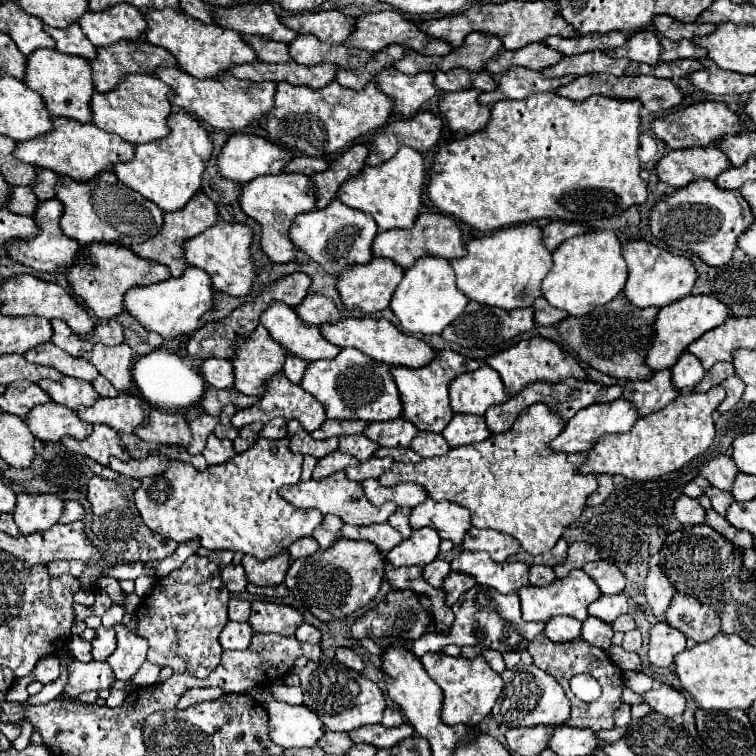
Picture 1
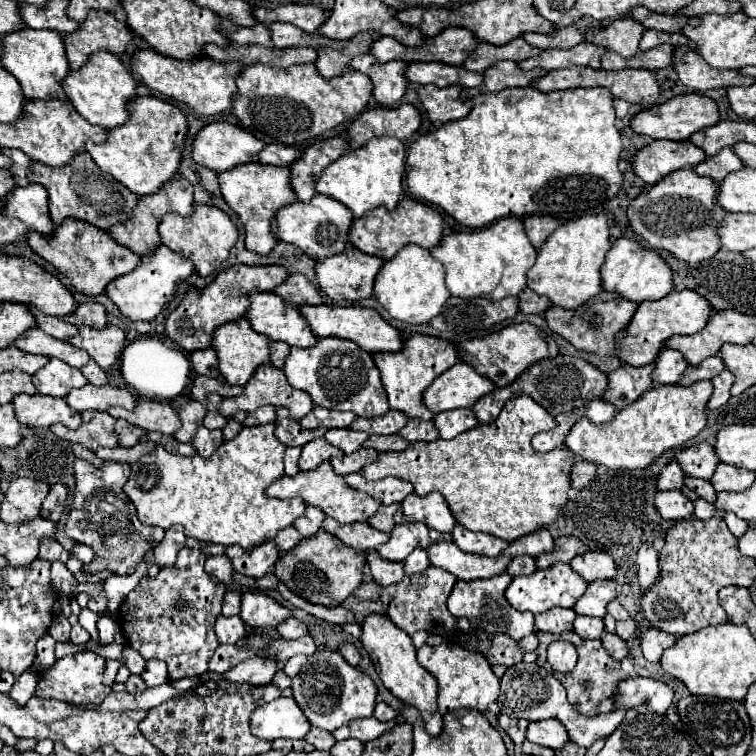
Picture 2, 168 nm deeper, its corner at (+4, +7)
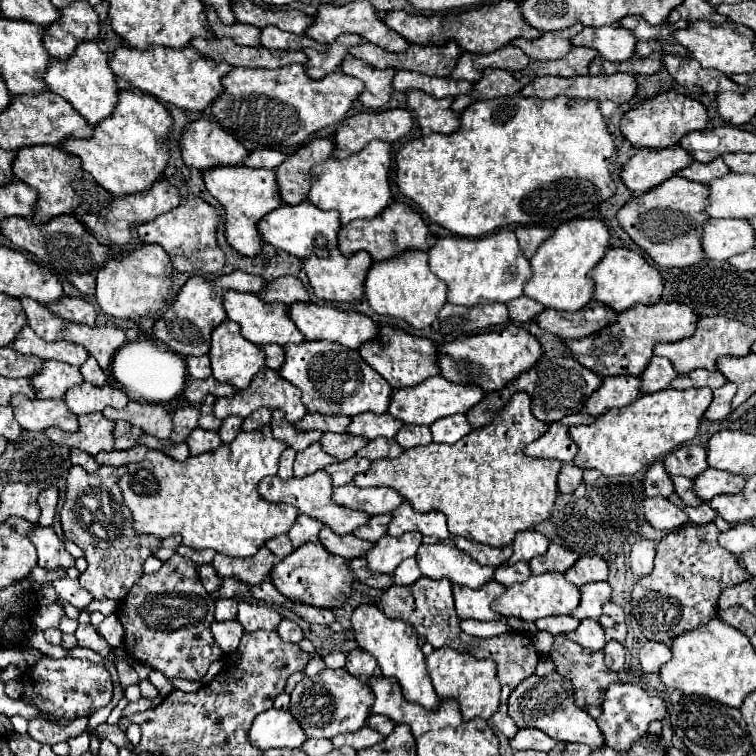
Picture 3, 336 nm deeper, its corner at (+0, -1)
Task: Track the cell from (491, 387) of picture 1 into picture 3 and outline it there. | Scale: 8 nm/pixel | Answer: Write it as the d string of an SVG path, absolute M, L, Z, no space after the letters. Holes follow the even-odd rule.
M440 375L428 377L424 383L410 387L410 389L394 389L392 391L392 401L388 407L388 413L392 417L398 417L404 423L414 423L414 425L432 425L434 421L442 417L450 417L456 413L466 413L470 407L474 407L482 399L482 391L474 389L474 385L454 385Z

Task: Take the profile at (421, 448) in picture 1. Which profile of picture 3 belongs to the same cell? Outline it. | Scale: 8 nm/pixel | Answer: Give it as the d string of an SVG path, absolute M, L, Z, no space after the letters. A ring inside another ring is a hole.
M404 423L396 435L396 441L400 447L404 449L410 449L410 447L418 447L418 445L426 445L432 441L432 435L430 435L430 429L424 427L424 425L410 425L410 423Z

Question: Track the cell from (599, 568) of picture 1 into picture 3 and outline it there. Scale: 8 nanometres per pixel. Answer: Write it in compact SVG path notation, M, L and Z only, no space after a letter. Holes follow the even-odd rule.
M580 557L566 573L566 581L576 587L582 587L592 581L606 581L608 579L608 563L602 557Z

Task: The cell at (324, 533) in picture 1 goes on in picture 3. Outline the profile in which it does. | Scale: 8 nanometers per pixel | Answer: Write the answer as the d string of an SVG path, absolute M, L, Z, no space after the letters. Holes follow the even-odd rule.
M298 515L296 517L296 523L292 525L292 529L288 531L288 537L292 541L294 547L300 547L308 541L316 541L318 539L318 533L322 529L322 523L312 519L312 517L306 517L306 515Z

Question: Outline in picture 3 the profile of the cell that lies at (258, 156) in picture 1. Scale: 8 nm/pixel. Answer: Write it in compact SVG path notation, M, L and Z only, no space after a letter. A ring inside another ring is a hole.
M208 119L186 123L178 147L184 163L198 171L216 165L240 165L248 157L242 143L230 137L216 121Z

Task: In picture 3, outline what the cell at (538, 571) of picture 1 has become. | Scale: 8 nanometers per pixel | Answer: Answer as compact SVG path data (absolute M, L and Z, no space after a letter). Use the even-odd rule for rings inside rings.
M516 563L516 565L500 565L496 567L496 573L494 573L494 579L504 585L504 587L510 587L514 583L522 583L530 577L530 567L528 563Z

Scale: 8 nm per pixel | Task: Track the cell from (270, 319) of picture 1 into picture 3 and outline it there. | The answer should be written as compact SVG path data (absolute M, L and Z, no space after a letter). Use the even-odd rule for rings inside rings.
M226 291L224 293L224 309L230 321L236 321L242 327L242 335L256 343L276 343L280 347L288 343L300 343L304 341L304 335L298 331L298 327L288 319L288 307L282 303L266 303L254 293L240 293L240 291Z

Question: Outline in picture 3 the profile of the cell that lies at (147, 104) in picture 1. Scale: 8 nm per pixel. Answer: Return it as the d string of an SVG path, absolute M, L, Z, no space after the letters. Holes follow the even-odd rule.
M82 41L82 45L76 45L74 53L68 59L56 59L52 57L48 63L48 69L44 73L44 81L48 89L66 101L72 103L72 107L90 123L96 125L104 117L108 117L118 101L118 85L112 69L108 67L108 53L102 53L96 45L96 41Z

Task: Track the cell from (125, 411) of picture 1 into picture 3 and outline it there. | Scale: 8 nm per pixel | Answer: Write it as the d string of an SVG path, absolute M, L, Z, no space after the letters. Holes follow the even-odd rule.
M84 381L78 387L70 387L64 395L64 401L74 415L86 415L94 411L104 411L104 407L108 405L114 409L122 409L128 403L128 397L118 387L112 385L96 387Z

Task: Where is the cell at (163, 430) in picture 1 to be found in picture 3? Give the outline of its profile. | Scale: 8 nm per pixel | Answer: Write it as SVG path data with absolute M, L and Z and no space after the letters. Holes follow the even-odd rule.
M130 401L126 409L112 409L106 407L102 411L110 421L128 421L140 427L144 433L154 435L158 439L168 439L172 431L170 413L160 403L138 403Z

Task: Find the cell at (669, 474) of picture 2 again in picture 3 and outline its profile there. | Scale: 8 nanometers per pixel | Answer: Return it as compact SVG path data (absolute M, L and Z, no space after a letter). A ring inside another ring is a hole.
M656 461L654 465L650 465L650 469L644 475L644 495L646 497L668 497L674 491L674 485L670 485L670 475L666 473L664 465L660 461Z

